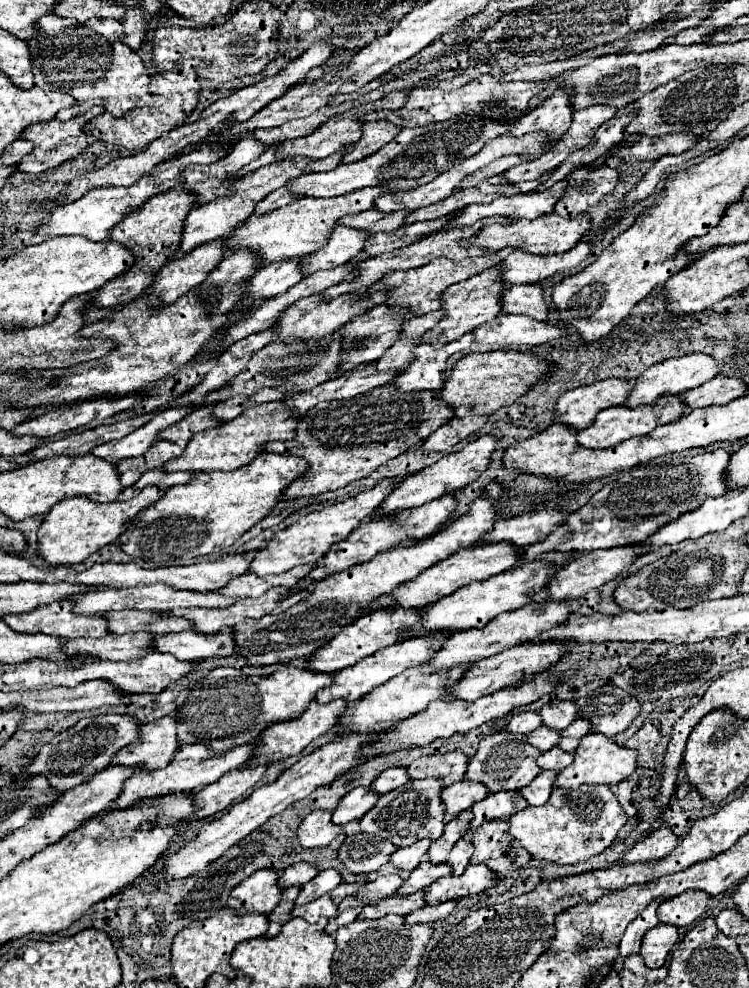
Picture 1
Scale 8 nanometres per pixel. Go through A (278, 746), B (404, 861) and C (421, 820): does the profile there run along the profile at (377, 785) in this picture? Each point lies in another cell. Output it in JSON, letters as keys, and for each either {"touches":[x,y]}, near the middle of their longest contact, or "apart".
{"A":"apart","B":"apart","C":{"touches":[394,788]}}

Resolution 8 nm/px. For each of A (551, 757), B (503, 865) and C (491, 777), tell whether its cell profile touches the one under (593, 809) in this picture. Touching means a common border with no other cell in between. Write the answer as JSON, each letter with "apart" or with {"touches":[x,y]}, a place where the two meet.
{"A":"apart","B":{"touches":[518,840]},"C":"apart"}

